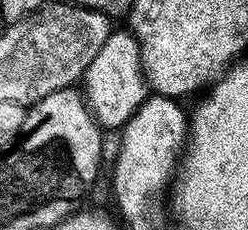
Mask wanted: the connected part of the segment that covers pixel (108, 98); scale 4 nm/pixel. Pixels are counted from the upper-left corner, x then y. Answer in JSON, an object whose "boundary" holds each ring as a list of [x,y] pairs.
{"boundary":[[[123,28],[119,31],[117,29],[110,31],[105,43],[96,52],[95,58],[85,68],[81,90],[89,112],[97,121],[99,128],[108,132],[124,127],[135,109],[149,95],[149,87],[141,68],[141,52],[131,32]]]}

